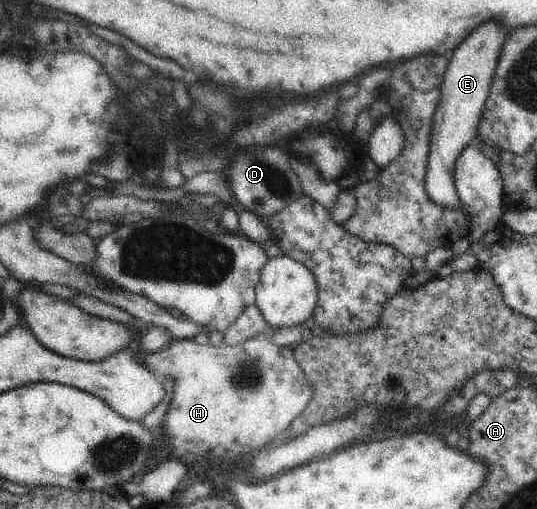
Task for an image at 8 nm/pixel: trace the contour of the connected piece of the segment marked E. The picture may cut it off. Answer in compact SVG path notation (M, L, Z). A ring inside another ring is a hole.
M492 20L482 24L478 30L474 30L452 54L452 62L448 66L448 72L442 84L442 98L434 115L430 148L426 156L426 192L428 198L442 208L452 208L452 210L462 208L453 183L455 162L462 150L476 141L494 66L498 62L498 54L504 40L506 40L506 32L498 28L498 24Z

